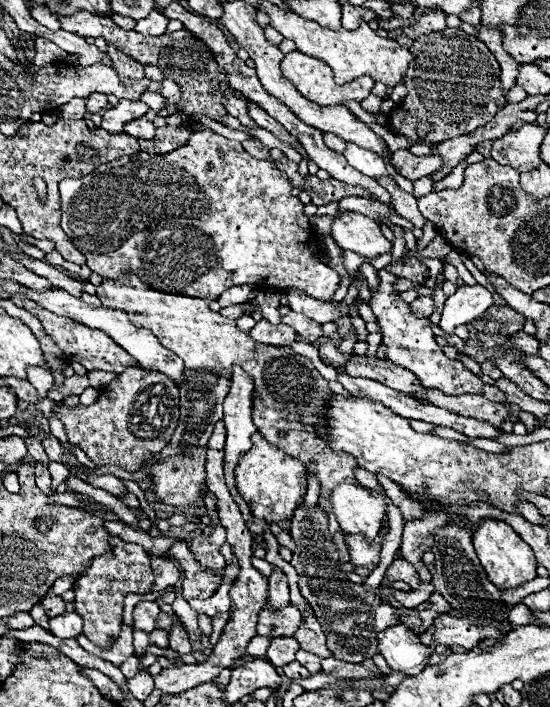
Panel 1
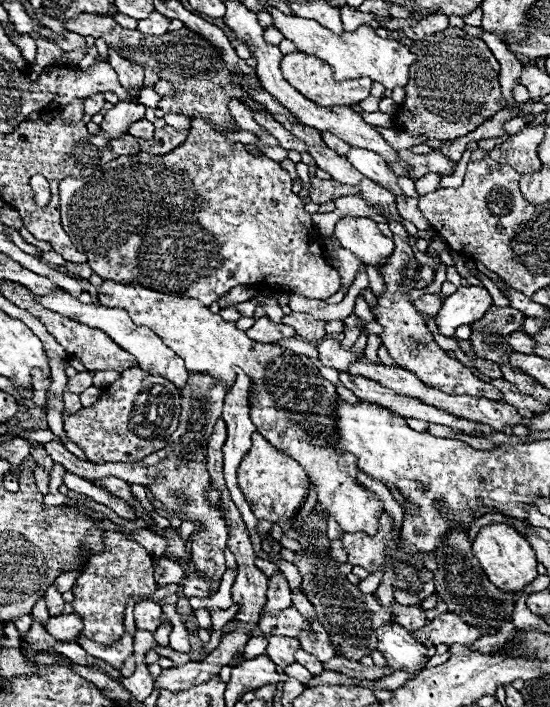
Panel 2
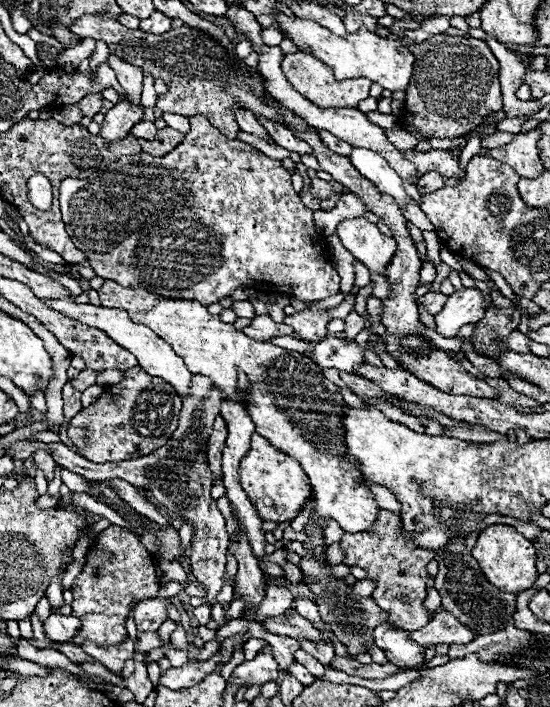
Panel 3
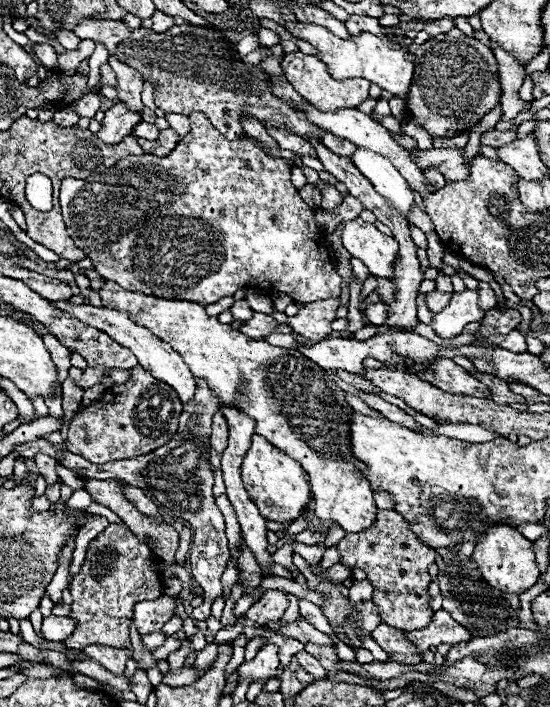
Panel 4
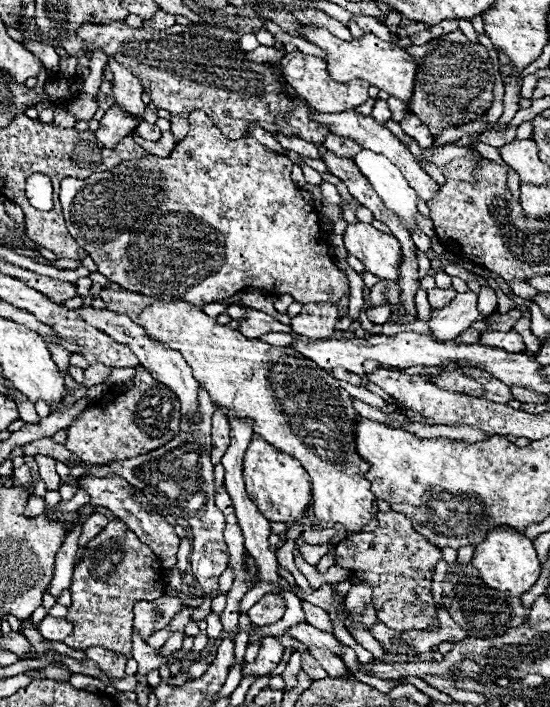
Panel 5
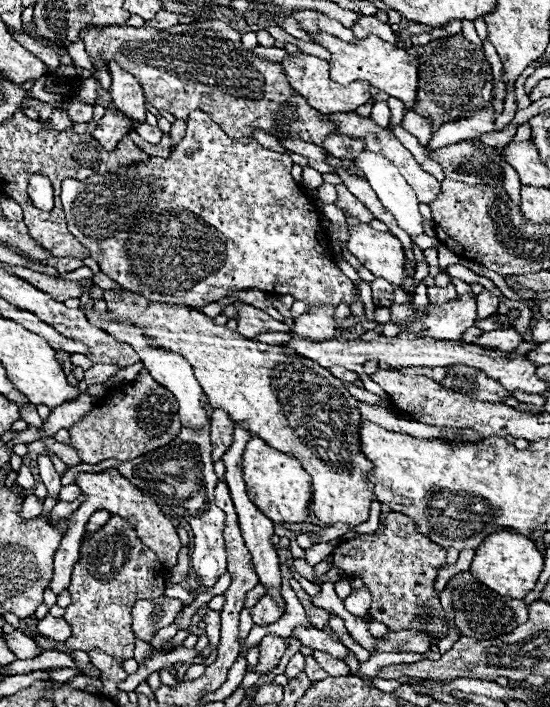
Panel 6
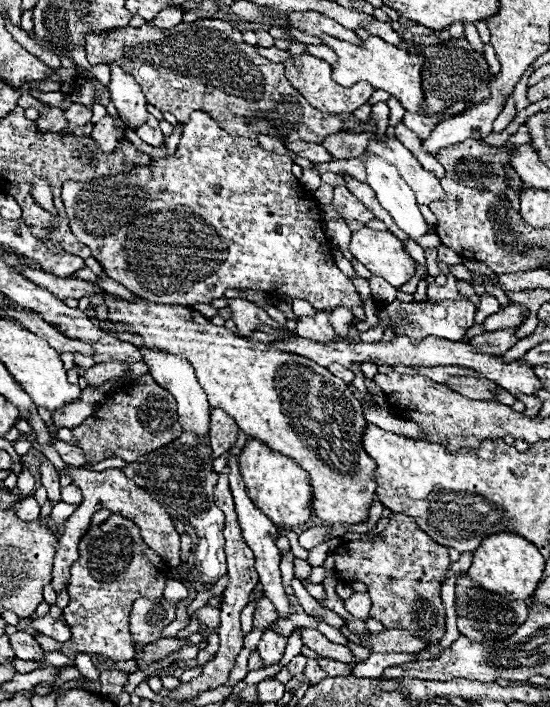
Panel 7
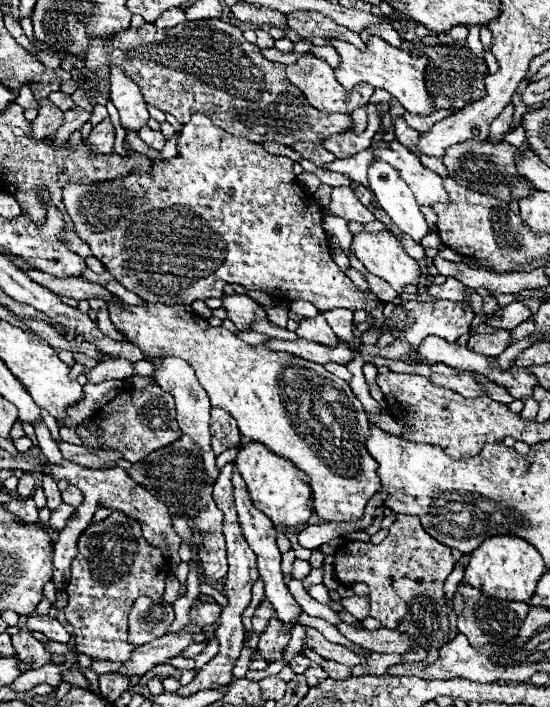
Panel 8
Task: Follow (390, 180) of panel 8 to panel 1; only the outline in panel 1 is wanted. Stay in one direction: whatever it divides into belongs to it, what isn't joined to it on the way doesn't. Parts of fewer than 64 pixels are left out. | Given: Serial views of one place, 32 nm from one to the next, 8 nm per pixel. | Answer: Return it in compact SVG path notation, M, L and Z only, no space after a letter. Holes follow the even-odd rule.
M346 142L346 150L344 150L344 156L348 160L348 164L352 168L356 168L358 172L370 176L370 178L378 178L378 176L384 176L388 174L388 168L386 168L386 162L380 154L368 150L368 148L360 148L352 142Z

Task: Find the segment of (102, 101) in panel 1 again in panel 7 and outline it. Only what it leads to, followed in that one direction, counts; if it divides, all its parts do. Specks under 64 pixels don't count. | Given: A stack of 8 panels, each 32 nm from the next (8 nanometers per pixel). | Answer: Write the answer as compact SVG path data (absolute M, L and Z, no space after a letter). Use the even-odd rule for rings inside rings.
M74 102L74 104L66 110L66 118L68 118L68 128L66 128L64 132L74 130L76 126L88 124L88 122L90 122L90 118L92 118L92 108L88 108L88 106L84 106L84 104L76 104L76 102Z

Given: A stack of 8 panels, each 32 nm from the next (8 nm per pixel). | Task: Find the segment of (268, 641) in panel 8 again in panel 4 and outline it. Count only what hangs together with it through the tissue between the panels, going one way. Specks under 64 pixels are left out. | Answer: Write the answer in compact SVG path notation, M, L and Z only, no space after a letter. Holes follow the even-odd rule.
M266 642L260 652L256 654L254 660L250 662L242 662L238 668L236 668L236 674L238 674L238 682L242 680L248 680L250 684L252 682L264 682L264 680L272 680L278 676L278 650L274 644Z

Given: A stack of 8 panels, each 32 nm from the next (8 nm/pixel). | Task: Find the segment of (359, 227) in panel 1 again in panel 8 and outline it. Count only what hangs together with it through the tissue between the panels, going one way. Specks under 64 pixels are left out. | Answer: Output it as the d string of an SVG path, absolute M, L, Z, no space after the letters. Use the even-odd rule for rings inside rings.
M388 230L384 232L358 232L354 234L350 250L374 276L386 280L398 294L408 284L418 284L422 274L414 258L410 258L400 240Z

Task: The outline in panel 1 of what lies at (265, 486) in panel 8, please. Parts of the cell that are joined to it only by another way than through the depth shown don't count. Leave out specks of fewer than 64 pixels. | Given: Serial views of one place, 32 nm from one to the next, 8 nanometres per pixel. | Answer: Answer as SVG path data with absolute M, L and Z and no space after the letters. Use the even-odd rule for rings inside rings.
M258 432L252 434L252 448L240 456L238 466L234 468L236 486L246 504L250 506L254 518L266 522L290 520L296 506L304 500L306 494L306 468L274 444L268 444Z

